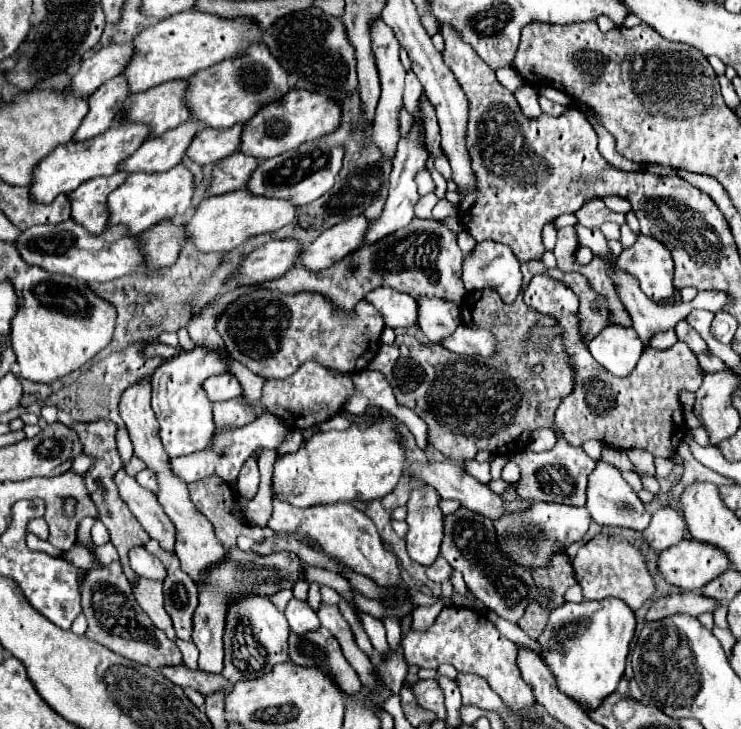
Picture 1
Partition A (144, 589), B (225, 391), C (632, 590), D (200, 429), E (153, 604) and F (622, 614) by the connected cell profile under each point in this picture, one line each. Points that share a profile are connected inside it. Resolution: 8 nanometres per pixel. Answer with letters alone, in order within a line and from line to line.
A E
B
C
D
F

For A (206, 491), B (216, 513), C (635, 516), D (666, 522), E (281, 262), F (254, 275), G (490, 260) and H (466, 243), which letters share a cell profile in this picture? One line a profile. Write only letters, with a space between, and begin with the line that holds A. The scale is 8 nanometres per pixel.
A B
C
D
E F
G
H

